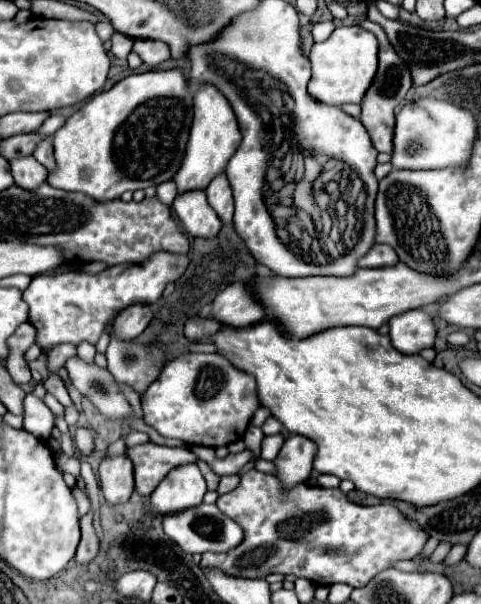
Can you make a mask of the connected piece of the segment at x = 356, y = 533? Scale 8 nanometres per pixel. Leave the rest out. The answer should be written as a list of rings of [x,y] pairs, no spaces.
[[[256,469],[242,473],[240,485],[234,491],[220,495],[216,505],[244,529],[244,541],[240,543],[240,547],[224,555],[204,553],[200,569],[220,567],[220,571],[242,579],[266,579],[270,573],[284,573],[306,577],[316,585],[348,583],[352,587],[364,587],[376,573],[388,569],[394,561],[414,559],[428,539],[426,531],[422,531],[416,521],[406,519],[392,503],[362,507],[350,503],[340,489],[310,487],[306,483],[286,489],[278,477],[260,473]]]

